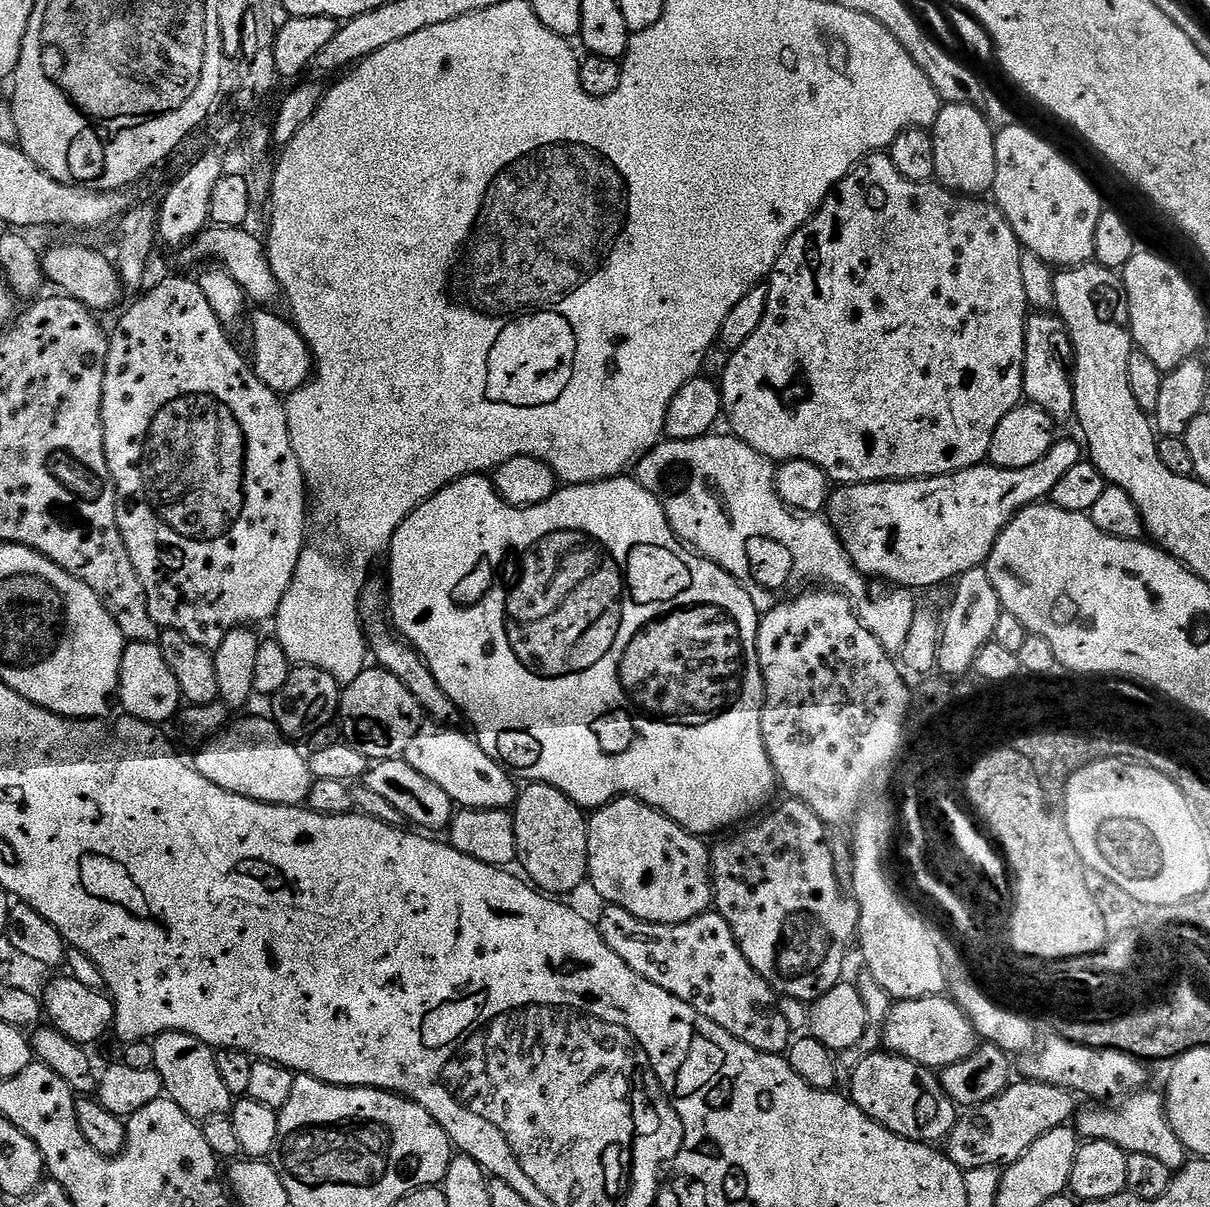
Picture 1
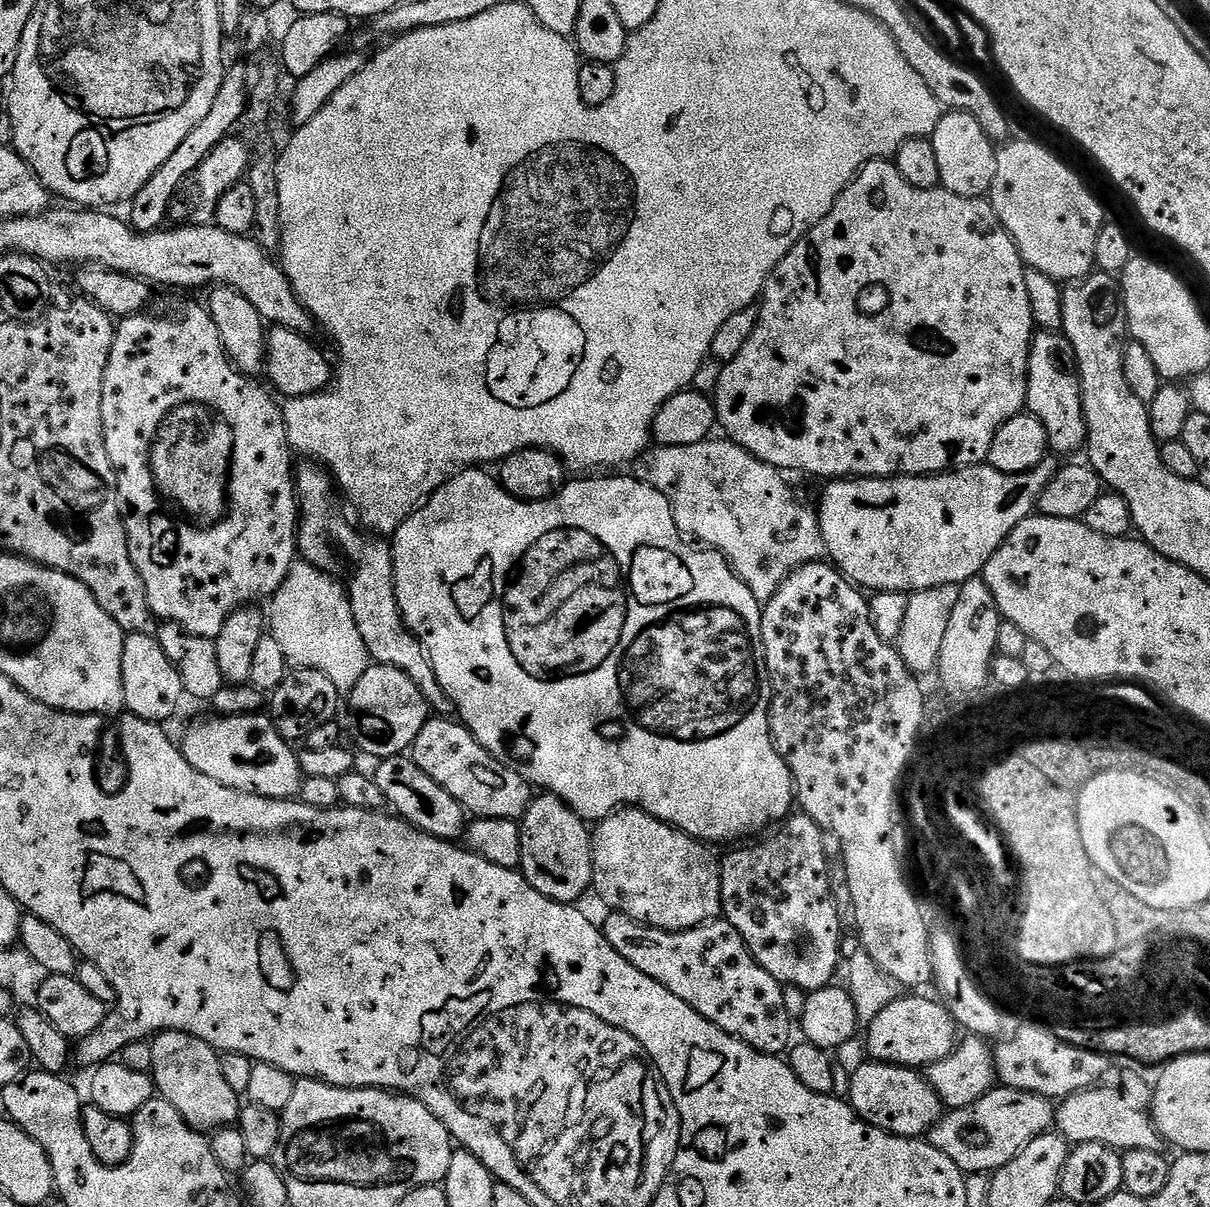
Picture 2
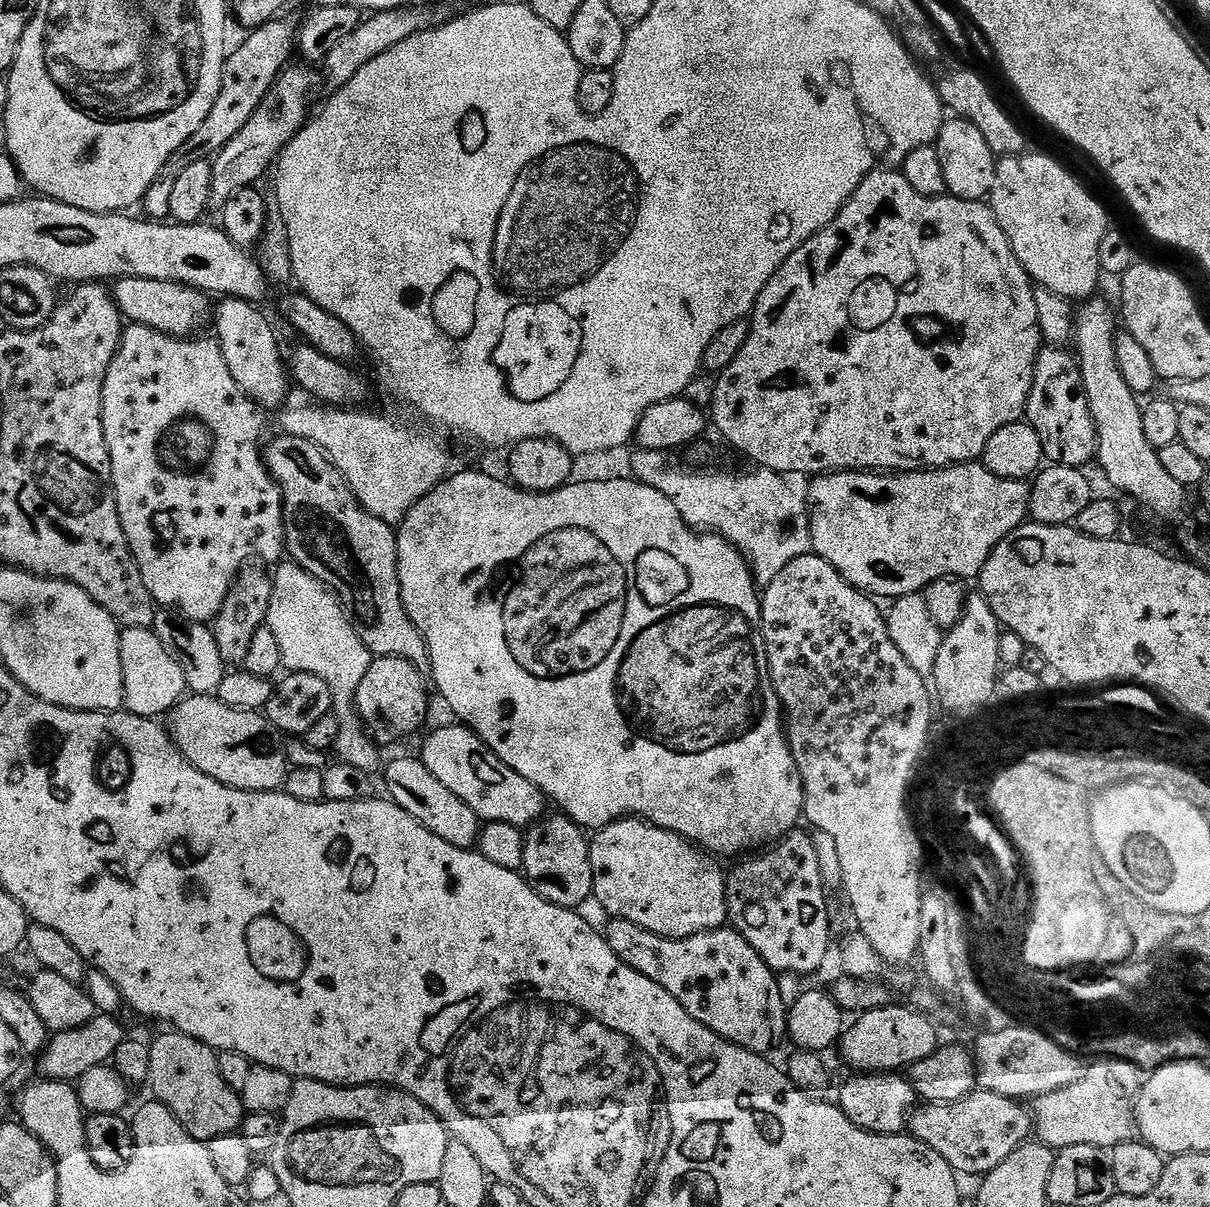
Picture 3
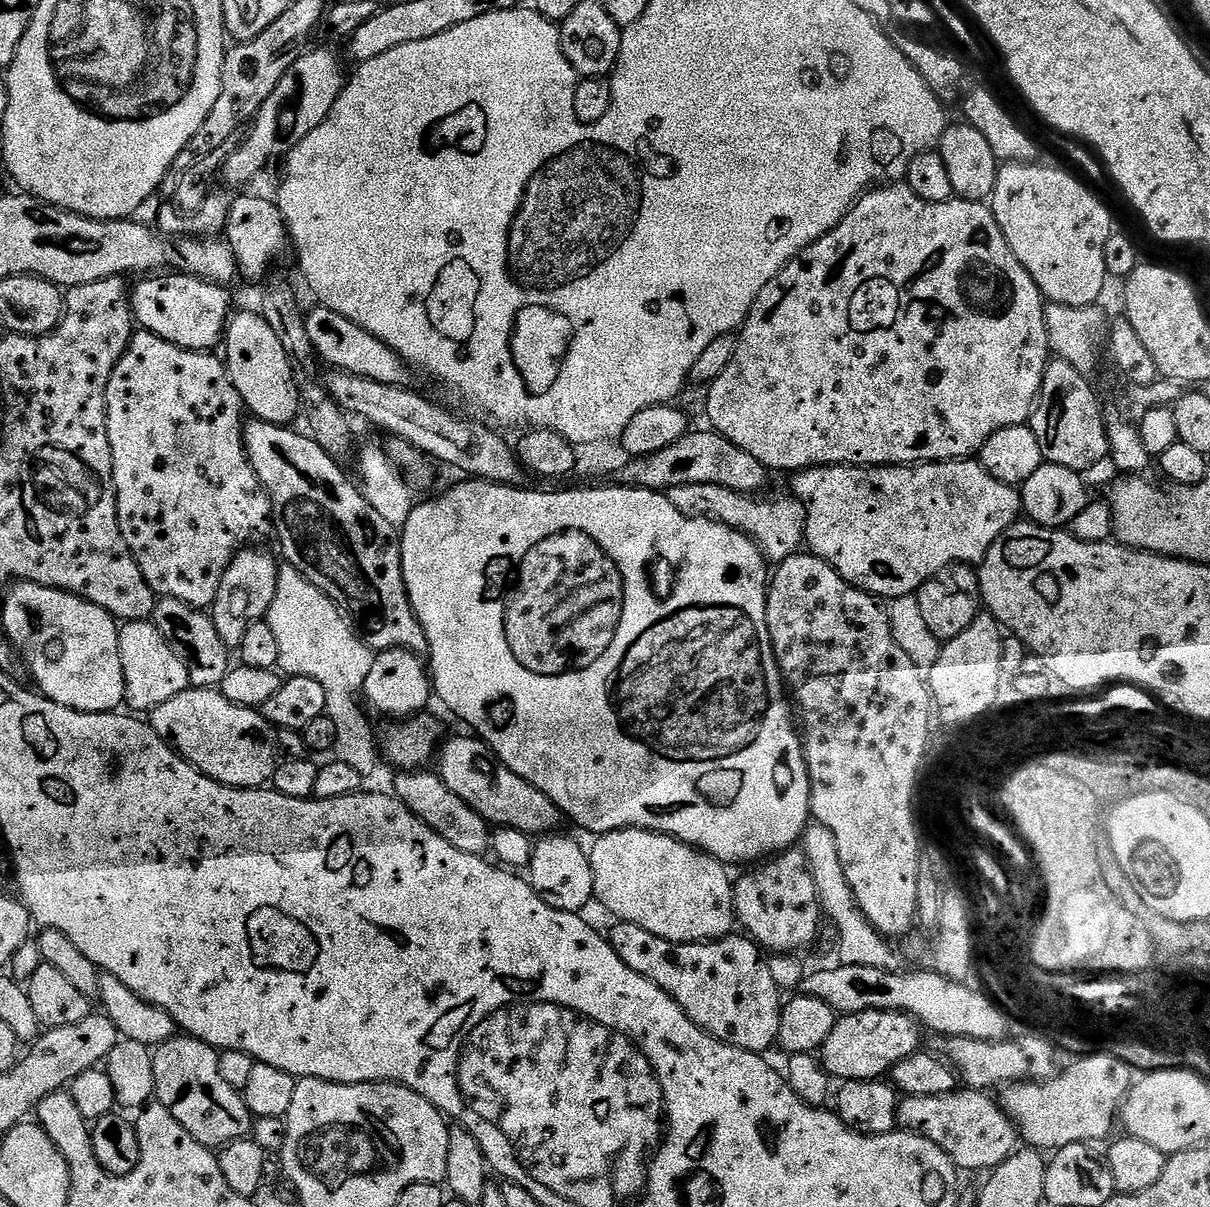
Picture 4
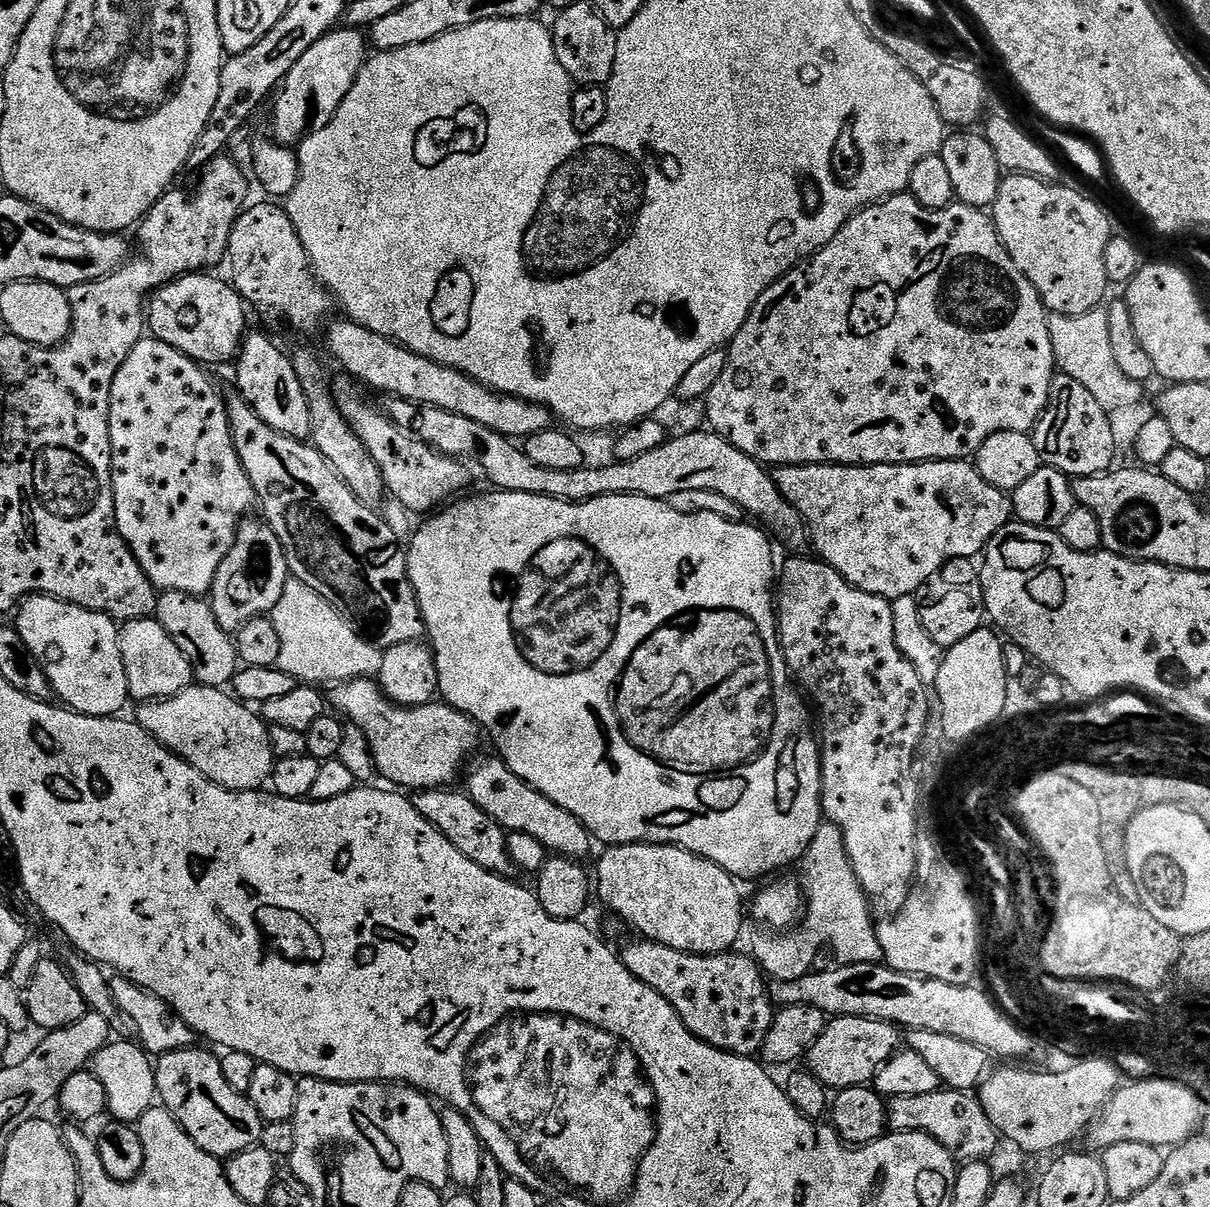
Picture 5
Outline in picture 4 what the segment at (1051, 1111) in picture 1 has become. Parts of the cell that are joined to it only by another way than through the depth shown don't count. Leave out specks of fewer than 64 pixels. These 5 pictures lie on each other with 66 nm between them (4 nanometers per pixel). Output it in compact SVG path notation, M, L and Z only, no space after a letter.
M957 1090L933 1096L904 1096L896 1105L896 1123L905 1132L915 1132L934 1142L952 1159L961 1173L981 1172L998 1167L1018 1148L1016 1125L1004 1115L988 1092Z

